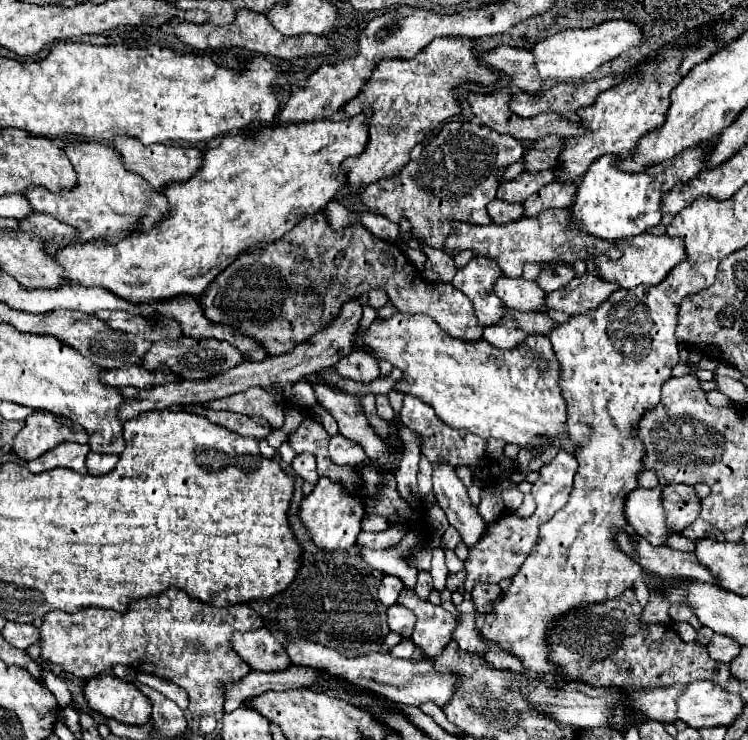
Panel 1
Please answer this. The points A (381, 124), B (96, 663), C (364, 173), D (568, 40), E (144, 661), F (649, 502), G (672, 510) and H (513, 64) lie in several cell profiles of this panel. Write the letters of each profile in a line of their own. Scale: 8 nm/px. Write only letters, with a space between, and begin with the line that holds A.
A C
B E
D
F
G
H

